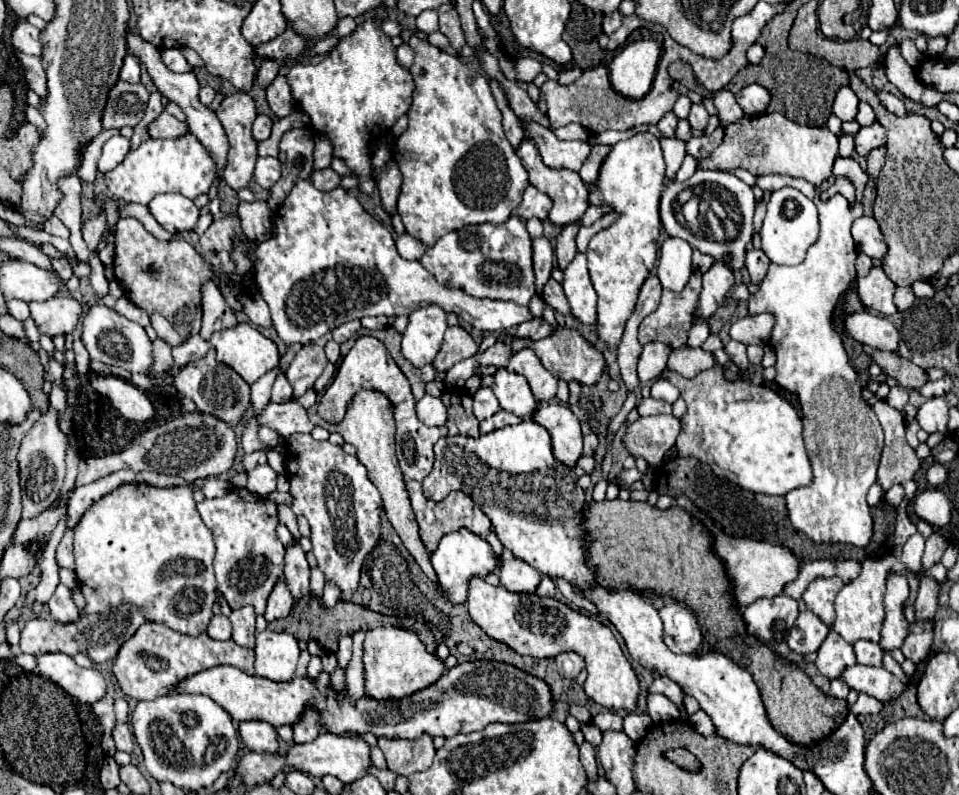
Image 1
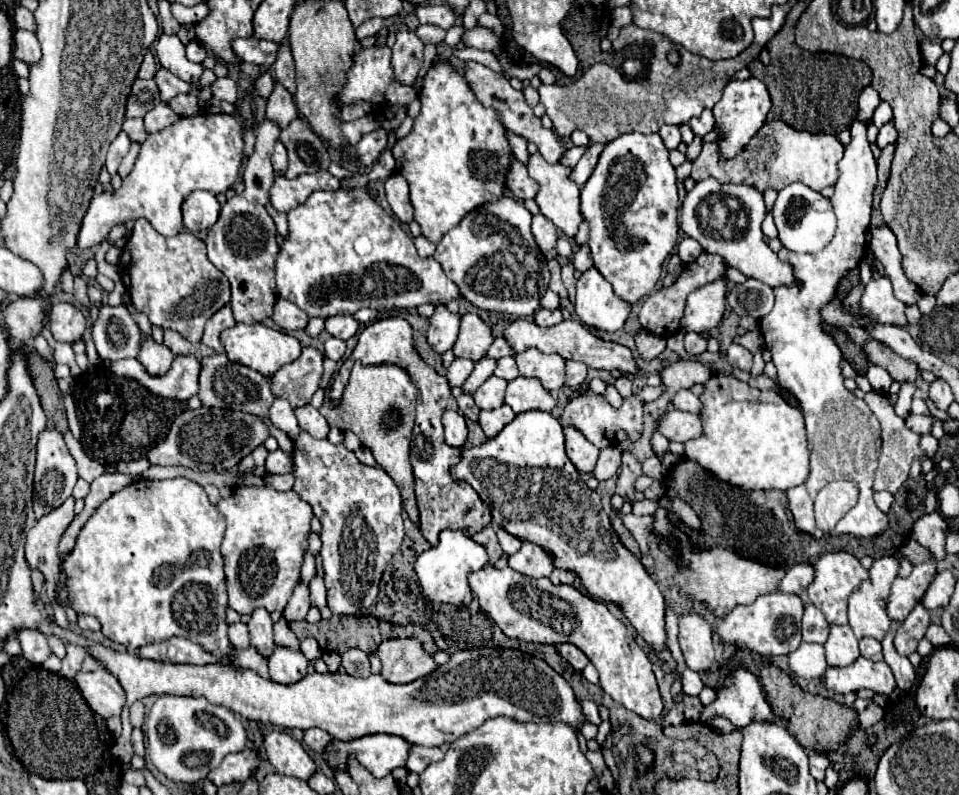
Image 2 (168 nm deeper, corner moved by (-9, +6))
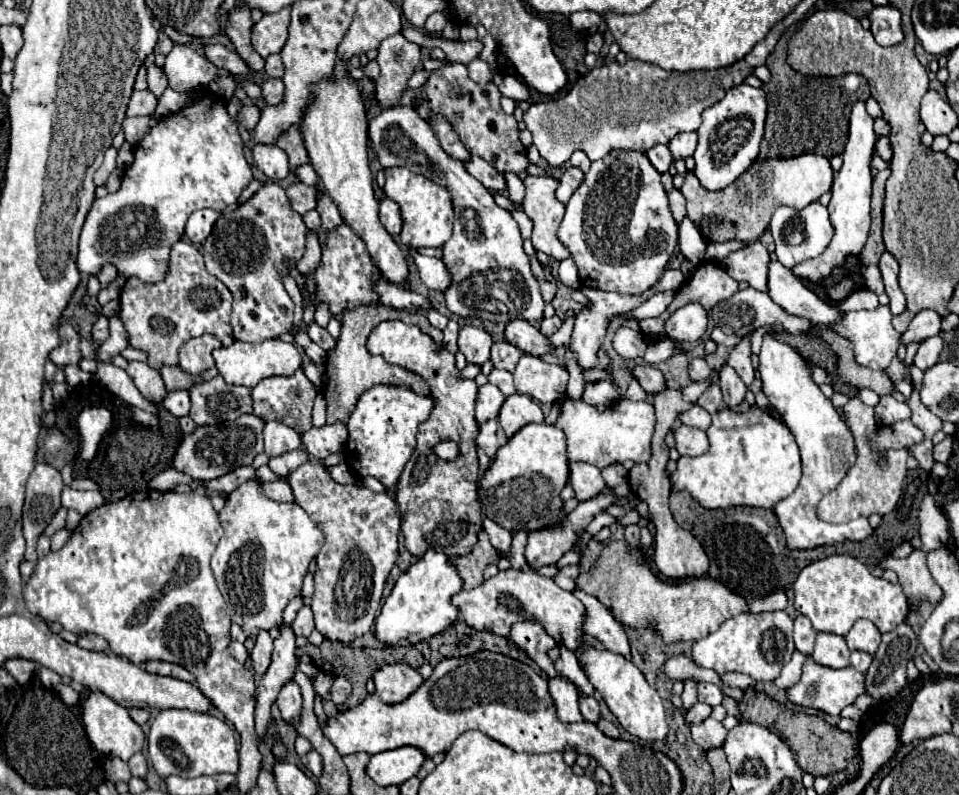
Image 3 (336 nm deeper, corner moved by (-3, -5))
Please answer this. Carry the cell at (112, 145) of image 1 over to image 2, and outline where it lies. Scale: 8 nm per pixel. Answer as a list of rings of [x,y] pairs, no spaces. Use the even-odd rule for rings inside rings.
[[[121,132],[109,146],[109,152],[107,152],[107,170],[111,176],[117,174],[117,166],[121,162],[121,158],[129,152],[129,146],[131,146],[131,140],[125,132]]]

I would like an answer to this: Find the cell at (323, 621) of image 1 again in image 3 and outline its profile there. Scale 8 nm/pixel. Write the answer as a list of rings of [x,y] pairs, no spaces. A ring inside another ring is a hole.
[[[323,641],[319,647],[307,643],[305,647],[297,649],[297,655],[299,655],[299,657],[301,657],[303,653],[313,659],[313,663],[315,663],[315,667],[317,667],[319,671],[331,673],[331,675],[335,675],[335,677],[347,677],[347,679],[351,681],[351,685],[353,685],[353,697],[347,699],[341,709],[351,709],[351,707],[359,705],[359,703],[367,697],[367,691],[365,691],[367,679],[371,679],[373,673],[375,673],[377,669],[385,667],[387,663],[407,663],[409,667],[419,669],[419,667],[423,665],[423,661],[425,661],[423,655],[421,655],[421,651],[419,651],[417,647],[413,647],[413,649],[405,649],[405,647],[401,647],[401,649],[389,649],[389,647],[383,647],[383,649],[351,649],[349,645],[341,645],[341,643],[337,643],[337,641],[335,641],[335,643]]]

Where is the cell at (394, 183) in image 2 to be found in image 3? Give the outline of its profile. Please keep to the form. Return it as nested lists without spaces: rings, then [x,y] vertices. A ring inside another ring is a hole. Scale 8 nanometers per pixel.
[[[391,199],[381,201],[379,219],[381,219],[381,225],[385,227],[385,231],[389,235],[401,233],[401,215],[399,215],[399,205],[395,201],[391,201]]]

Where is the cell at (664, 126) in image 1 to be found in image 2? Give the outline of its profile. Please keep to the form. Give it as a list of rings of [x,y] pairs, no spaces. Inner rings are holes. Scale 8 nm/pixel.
[[[665,124],[665,126],[659,130],[659,134],[661,134],[667,150],[677,148],[679,142],[681,142],[681,130],[679,130],[677,124]]]

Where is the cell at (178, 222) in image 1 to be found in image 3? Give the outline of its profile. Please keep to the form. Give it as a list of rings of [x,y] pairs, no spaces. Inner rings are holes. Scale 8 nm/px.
[[[199,209],[199,211],[195,211],[195,213],[189,217],[189,221],[187,221],[187,231],[185,231],[187,237],[189,237],[195,245],[205,243],[205,239],[207,239],[207,235],[211,233],[217,217],[219,217],[219,215],[217,215],[217,211],[213,211],[213,209]]]

